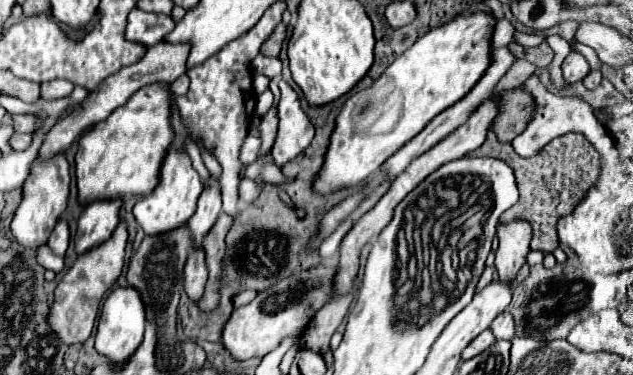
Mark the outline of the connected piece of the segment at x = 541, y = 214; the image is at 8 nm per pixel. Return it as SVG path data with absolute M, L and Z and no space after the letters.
M489 131L485 143L471 153L471 157L495 157L505 161L517 179L519 185L519 201L509 207L501 215L501 223L509 223L513 219L525 219L533 225L533 241L531 249L551 253L557 249L557 219L571 213L573 207L579 203L579 199L587 193L587 189L597 181L599 177L599 153L591 149L591 143L585 141L583 135L567 133L557 137L543 149L543 153L523 159L519 157L511 145L503 145L497 141L495 133Z

